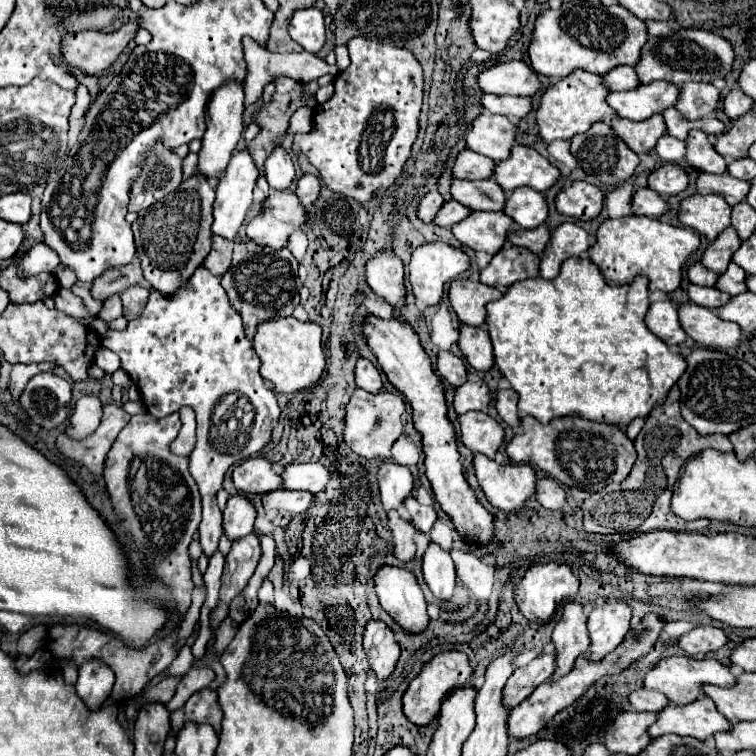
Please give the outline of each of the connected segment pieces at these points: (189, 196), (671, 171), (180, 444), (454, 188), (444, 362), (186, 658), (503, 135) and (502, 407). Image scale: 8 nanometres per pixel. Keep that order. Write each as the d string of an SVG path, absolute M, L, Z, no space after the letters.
M196 172L194 176L182 180L172 198L174 200L158 200L150 208L138 212L138 218L132 224L144 278L152 284L154 290L160 290L164 294L178 290L192 276L192 272L202 264L202 260L210 252L212 238L210 224L214 188L210 180Z
M664 164L650 172L648 176L648 186L658 192L660 196L672 196L682 192L688 186L688 176L686 170L678 164Z
M183 406L179 410L182 423L180 434L176 440L170 444L170 452L176 456L188 456L196 444L196 420L194 420L194 410L190 406Z
M452 180L450 196L470 210L502 210L506 200L494 180Z
M438 352L438 362L436 362L438 374L446 378L454 388L466 382L466 364L462 358L458 358L452 352Z
M194 631L188 638L186 644L179 651L178 656L174 662L165 670L168 676L183 676L190 670L194 657L192 654L192 646L196 641L198 632Z
M480 114L466 134L466 148L482 156L490 156L496 162L506 160L514 144L514 128L516 124L506 116Z
M496 390L496 412L512 428L520 424L518 418L518 394L514 390Z

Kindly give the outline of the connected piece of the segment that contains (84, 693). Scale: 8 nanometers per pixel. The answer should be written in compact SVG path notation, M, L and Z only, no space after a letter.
M86 660L78 670L76 692L90 710L96 710L108 696L114 684L114 672L100 660Z

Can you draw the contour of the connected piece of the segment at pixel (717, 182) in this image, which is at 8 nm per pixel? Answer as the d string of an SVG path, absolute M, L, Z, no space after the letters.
M700 174L696 180L698 194L720 194L728 206L734 206L746 198L748 182L732 178L730 174Z

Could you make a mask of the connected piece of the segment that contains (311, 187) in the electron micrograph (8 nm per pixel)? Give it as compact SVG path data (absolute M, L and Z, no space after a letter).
M304 174L300 180L296 180L296 190L294 192L304 206L312 206L314 198L318 198L318 192L320 192L318 178L312 176L312 174Z

